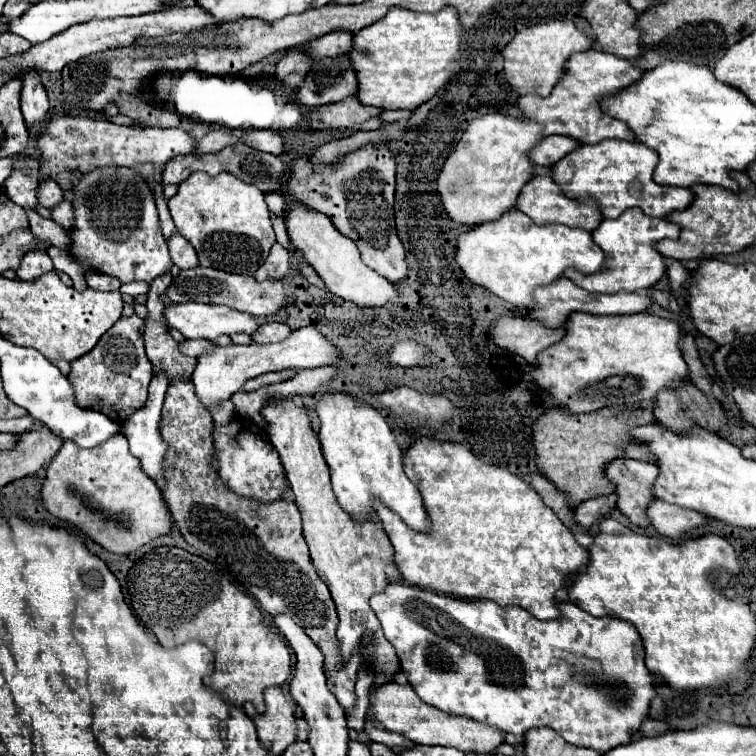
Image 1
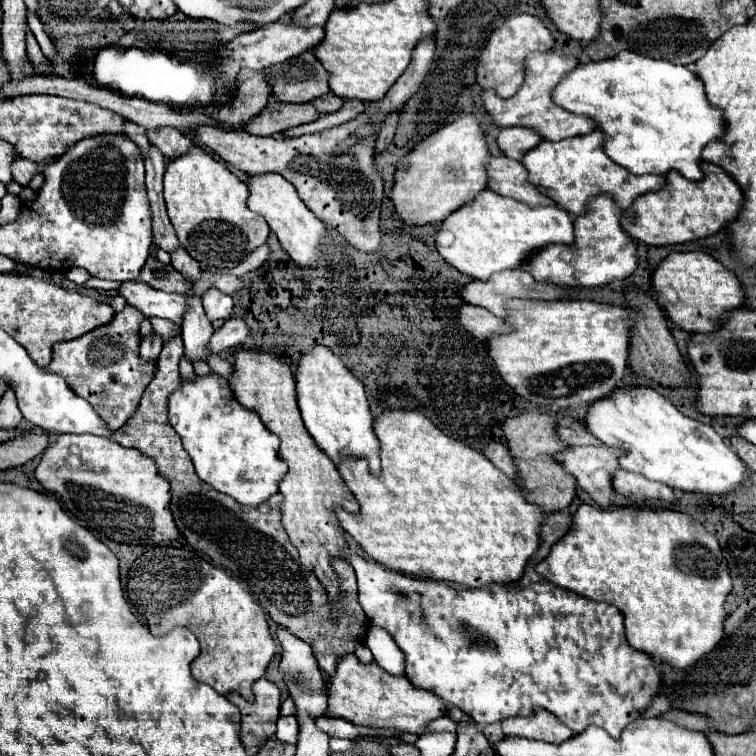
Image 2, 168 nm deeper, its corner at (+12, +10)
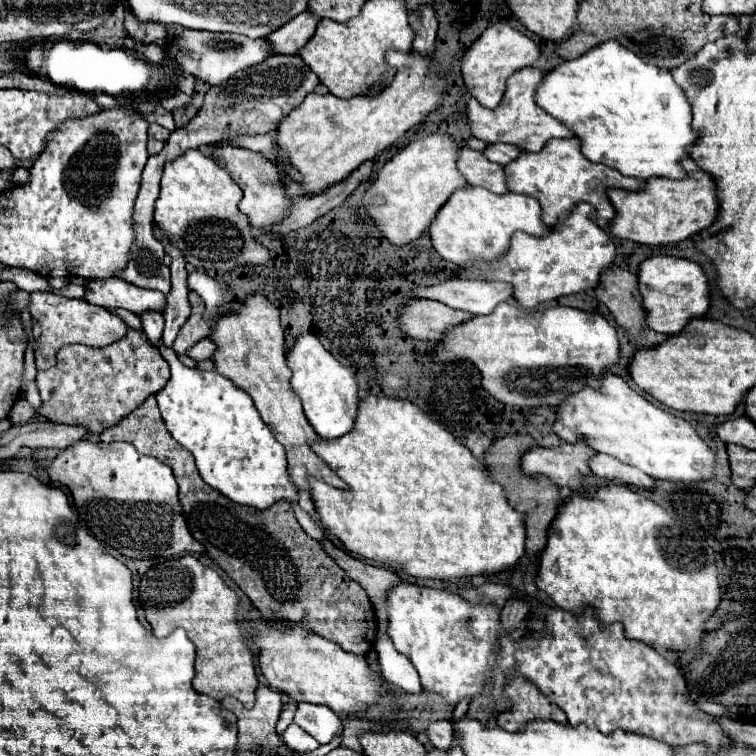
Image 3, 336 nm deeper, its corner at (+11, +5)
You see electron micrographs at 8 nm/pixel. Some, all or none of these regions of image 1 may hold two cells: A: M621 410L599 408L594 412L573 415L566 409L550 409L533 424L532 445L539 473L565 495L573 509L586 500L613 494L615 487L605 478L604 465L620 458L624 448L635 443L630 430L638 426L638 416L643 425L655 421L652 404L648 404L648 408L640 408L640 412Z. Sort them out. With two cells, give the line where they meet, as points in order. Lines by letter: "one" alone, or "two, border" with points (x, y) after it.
A: one

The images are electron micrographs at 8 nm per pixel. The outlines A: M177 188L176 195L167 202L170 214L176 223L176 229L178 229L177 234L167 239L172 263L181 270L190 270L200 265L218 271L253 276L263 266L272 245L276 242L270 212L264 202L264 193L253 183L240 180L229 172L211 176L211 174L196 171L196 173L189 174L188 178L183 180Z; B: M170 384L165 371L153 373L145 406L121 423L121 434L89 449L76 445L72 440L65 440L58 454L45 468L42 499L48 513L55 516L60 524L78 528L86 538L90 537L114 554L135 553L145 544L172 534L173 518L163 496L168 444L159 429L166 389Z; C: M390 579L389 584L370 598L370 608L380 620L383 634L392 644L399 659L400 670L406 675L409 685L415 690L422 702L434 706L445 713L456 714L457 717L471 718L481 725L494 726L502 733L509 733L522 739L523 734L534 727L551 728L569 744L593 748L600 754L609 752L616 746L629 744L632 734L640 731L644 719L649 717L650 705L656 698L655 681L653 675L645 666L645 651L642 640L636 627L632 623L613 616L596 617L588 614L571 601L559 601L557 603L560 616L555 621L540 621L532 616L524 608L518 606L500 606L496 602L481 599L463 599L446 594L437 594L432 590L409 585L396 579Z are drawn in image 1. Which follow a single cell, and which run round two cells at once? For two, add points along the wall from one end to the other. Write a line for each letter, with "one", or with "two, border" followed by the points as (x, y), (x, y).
A: two, border (178, 233), (195, 250), (199, 264)
B: two, border (121, 432), (128, 443), (129, 451), (139, 461), (140, 467), (162, 489)
C: one

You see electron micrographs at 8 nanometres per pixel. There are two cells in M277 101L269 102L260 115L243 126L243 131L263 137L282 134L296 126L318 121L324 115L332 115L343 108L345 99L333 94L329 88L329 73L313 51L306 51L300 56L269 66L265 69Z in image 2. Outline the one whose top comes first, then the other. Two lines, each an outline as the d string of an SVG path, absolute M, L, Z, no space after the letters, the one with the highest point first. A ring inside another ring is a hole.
M313 51L269 66L265 69L277 101L306 103L330 92L329 73Z
M331 91L325 96L321 96L320 99L312 100L312 102L306 103L285 103L285 102L269 102L260 115L256 116L243 126L243 131L247 131L250 134L263 137L272 137L277 134L282 134L286 130L294 128L296 126L304 125L306 123L312 123L318 121L324 115L332 115L335 112L339 112L340 108L343 108L345 99L336 96Z

